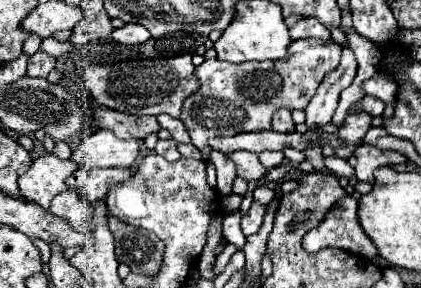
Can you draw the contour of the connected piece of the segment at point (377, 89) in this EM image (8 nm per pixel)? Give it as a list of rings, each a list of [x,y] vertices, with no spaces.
[[[376,73],[362,85],[367,95],[372,95],[385,103],[386,108],[383,117],[391,117],[394,114],[398,85],[388,75]]]

